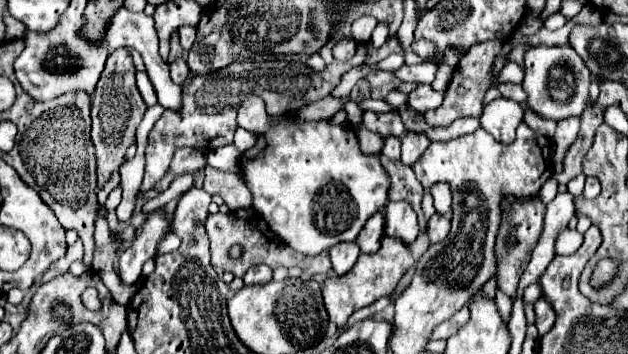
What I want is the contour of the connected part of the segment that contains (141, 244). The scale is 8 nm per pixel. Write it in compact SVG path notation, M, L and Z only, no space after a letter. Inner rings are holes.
M155 210L155 214L149 216L149 220L137 230L135 242L131 248L127 248L119 258L119 276L125 286L133 286L139 276L143 264L155 256L157 242L169 232L169 222L165 220L161 210Z

